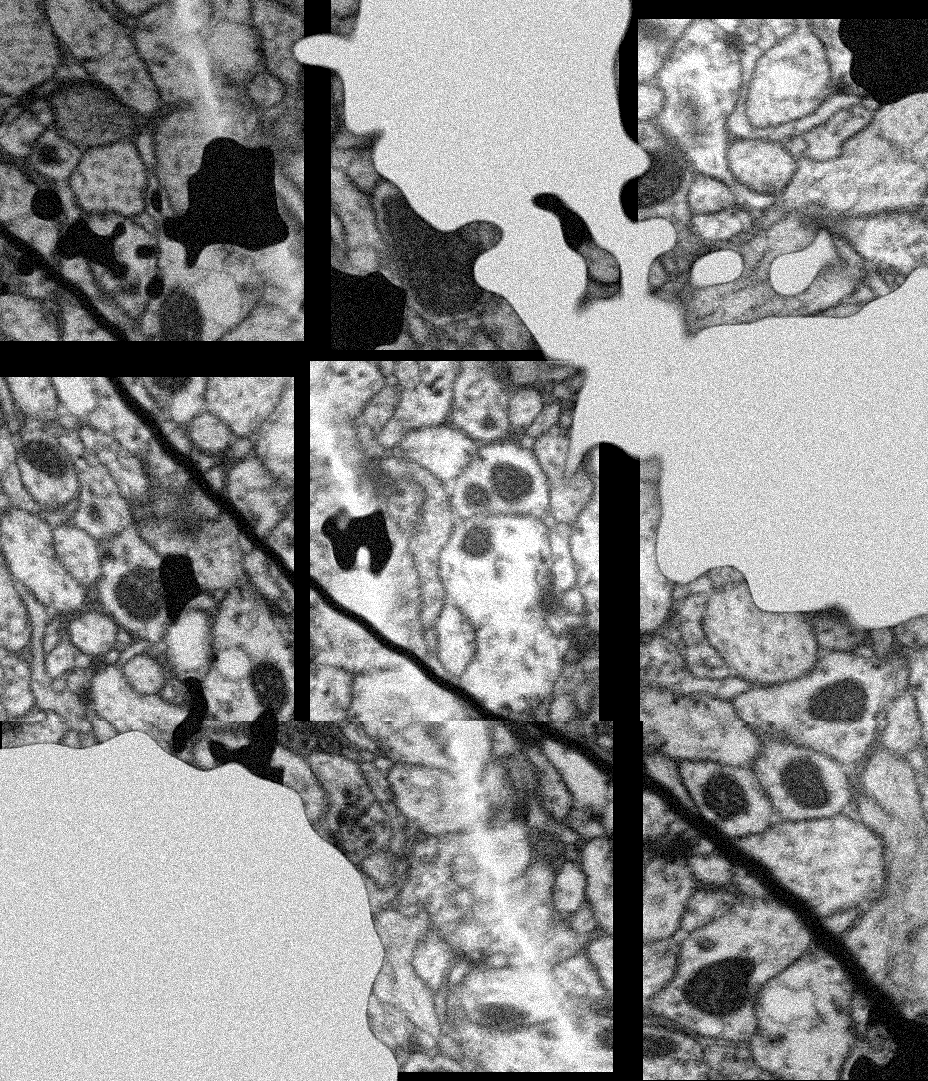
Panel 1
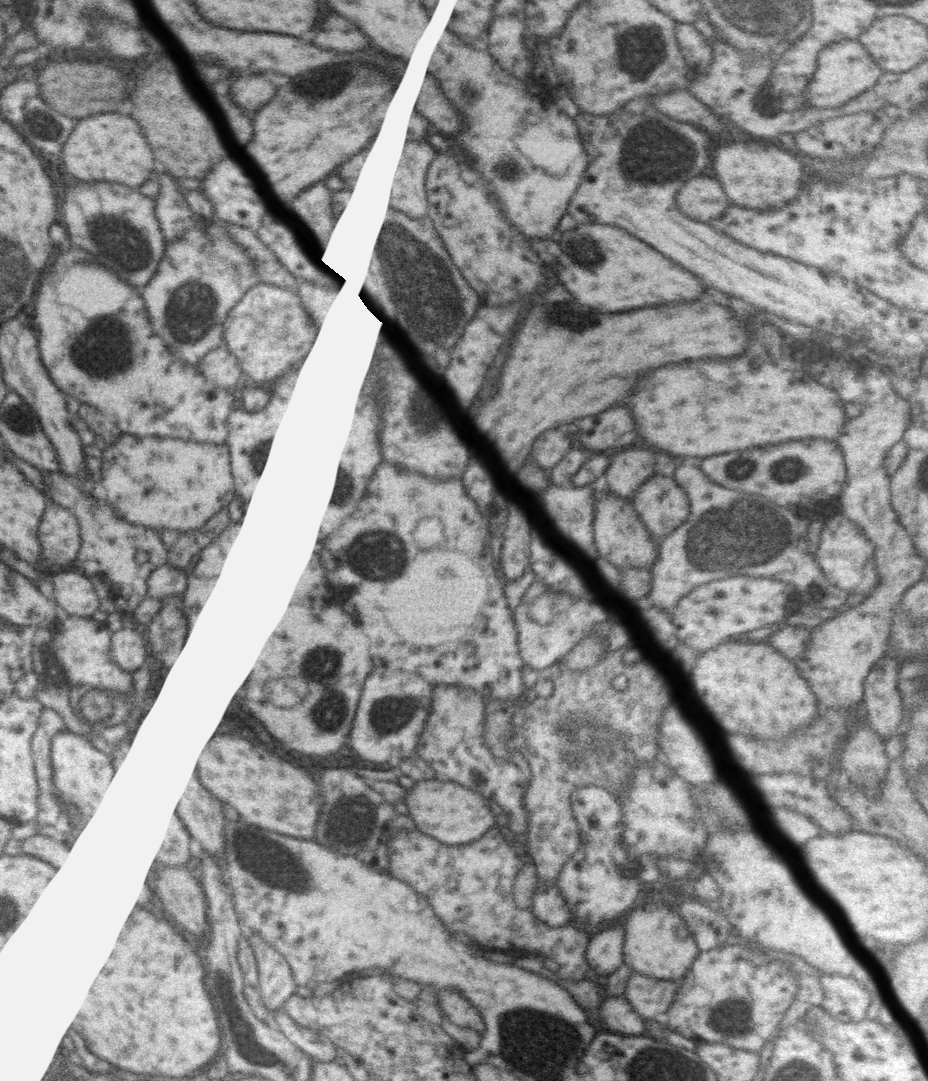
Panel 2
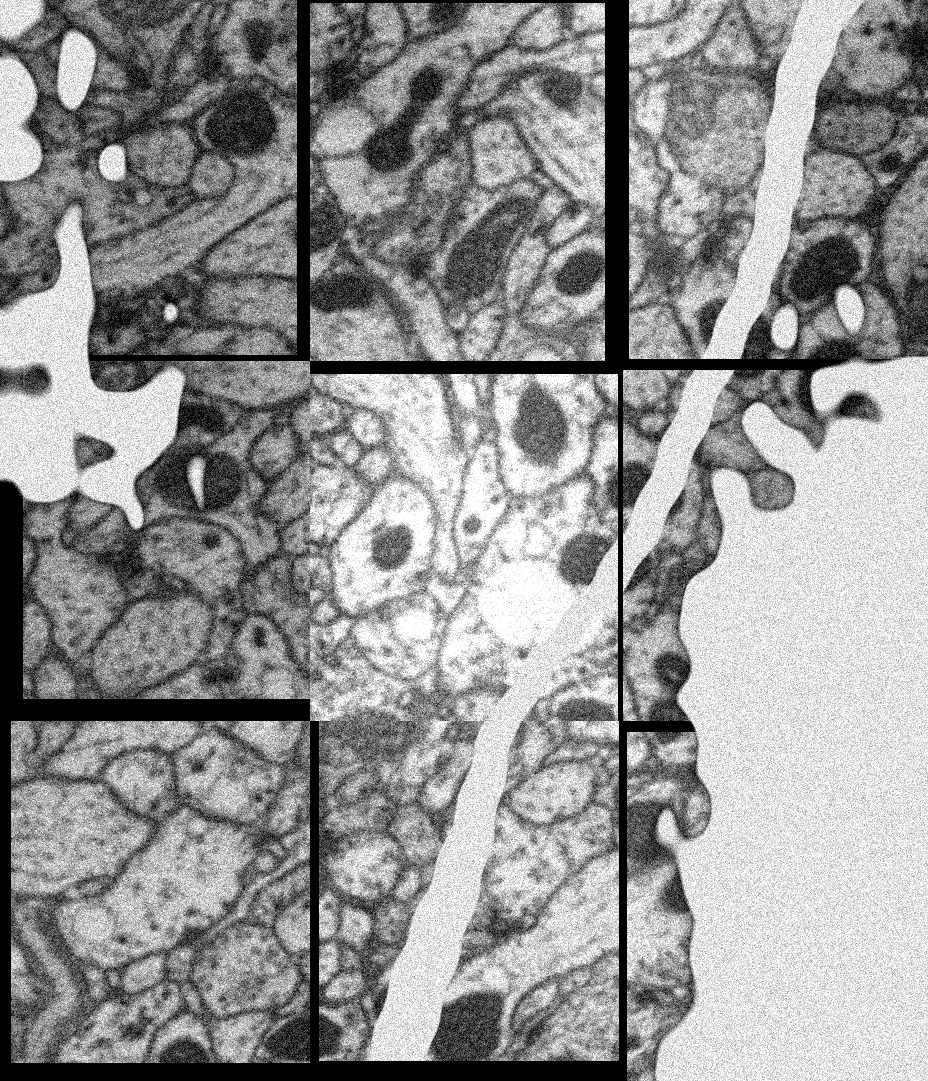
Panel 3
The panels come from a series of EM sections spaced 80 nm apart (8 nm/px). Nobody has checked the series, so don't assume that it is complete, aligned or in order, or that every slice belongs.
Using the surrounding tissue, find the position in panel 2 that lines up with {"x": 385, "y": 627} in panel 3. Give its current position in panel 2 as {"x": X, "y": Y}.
{"x": 570, "y": 609}

